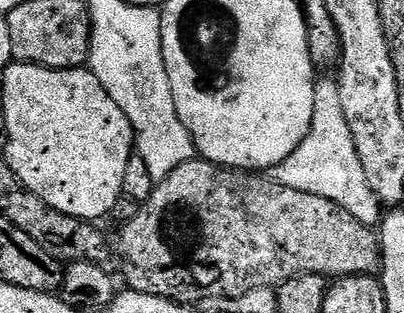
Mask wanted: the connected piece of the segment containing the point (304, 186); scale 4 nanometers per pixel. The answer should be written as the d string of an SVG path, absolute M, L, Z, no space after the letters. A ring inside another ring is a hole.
M318 77L316 84L311 128L307 132L303 144L299 144L299 148L295 148L295 152L291 152L291 156L287 156L287 160L283 160L278 166L273 167L271 177L273 181L283 184L287 188L295 188L295 192L311 192L311 196L323 196L334 200L357 198L360 196L361 190L363 191L363 175L359 165L359 152L355 148L351 128L347 128L347 116L343 112L343 104L339 101L339 88L332 77Z

